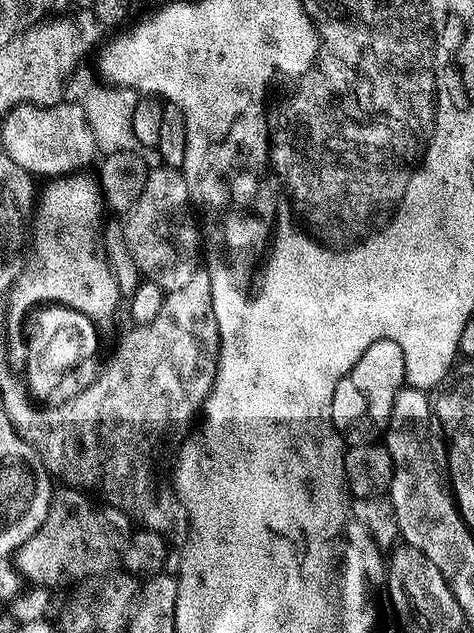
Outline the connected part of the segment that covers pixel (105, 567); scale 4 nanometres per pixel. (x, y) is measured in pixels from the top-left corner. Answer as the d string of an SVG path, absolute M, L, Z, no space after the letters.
M64 486L61 489L53 495L46 522L42 522L39 530L26 538L16 551L16 571L21 577L37 580L35 583L40 586L68 584L71 580L84 580L87 576L107 577L121 563L128 544L130 521L127 514L97 502L79 488Z

